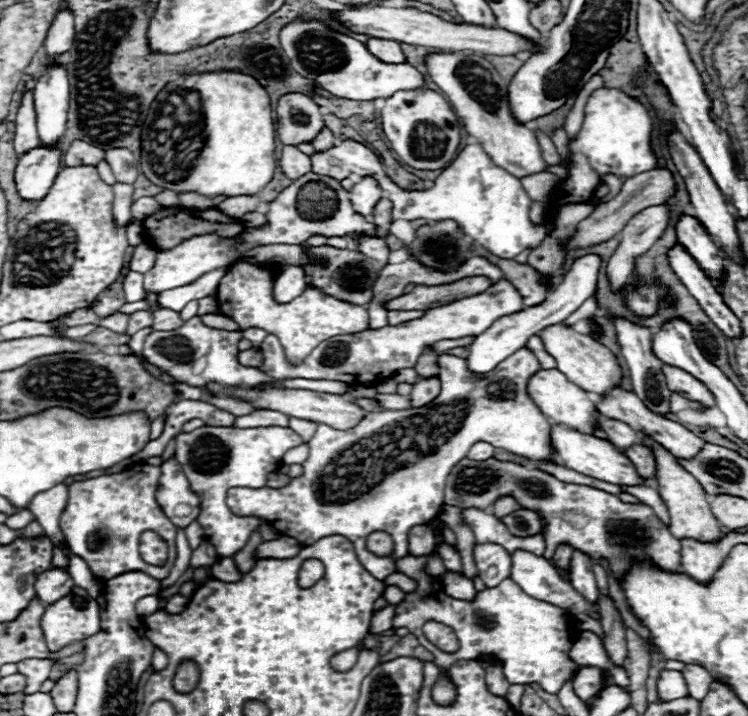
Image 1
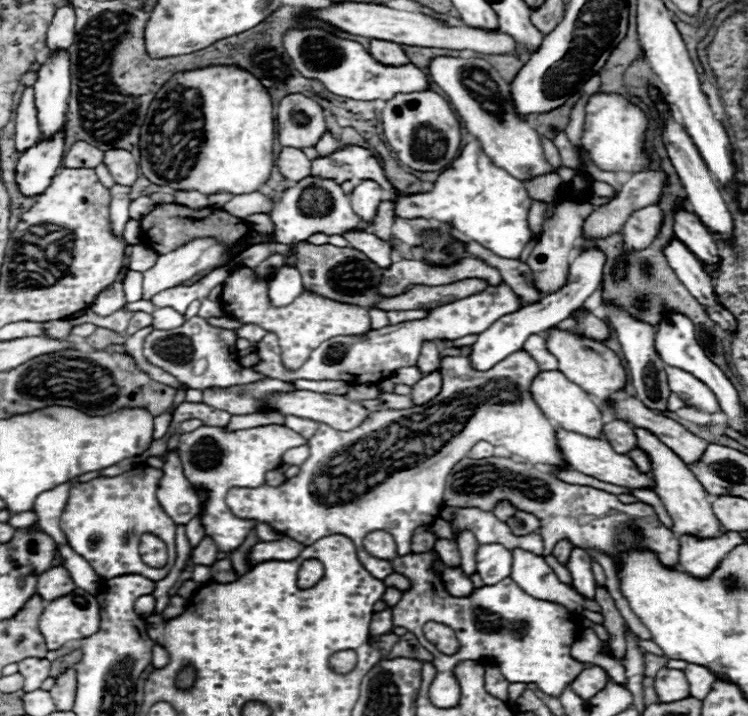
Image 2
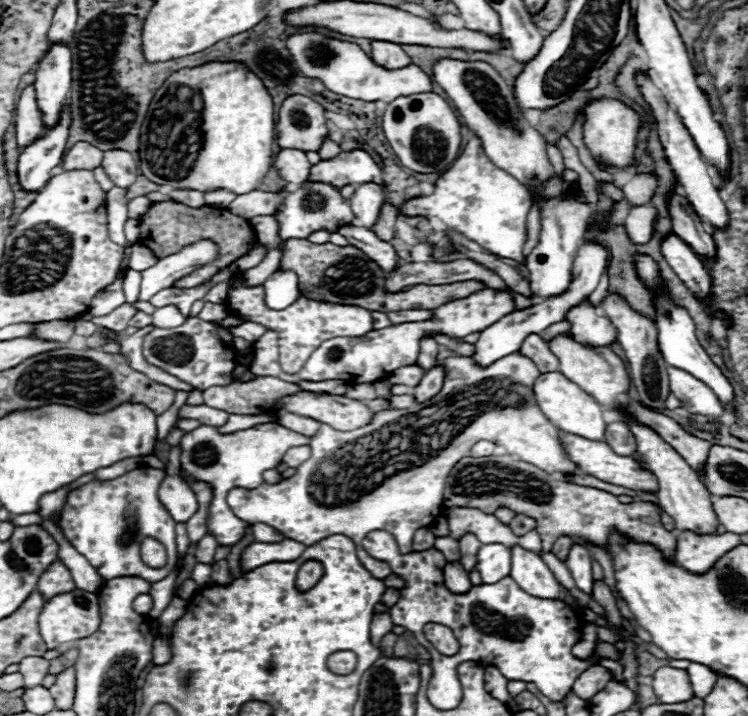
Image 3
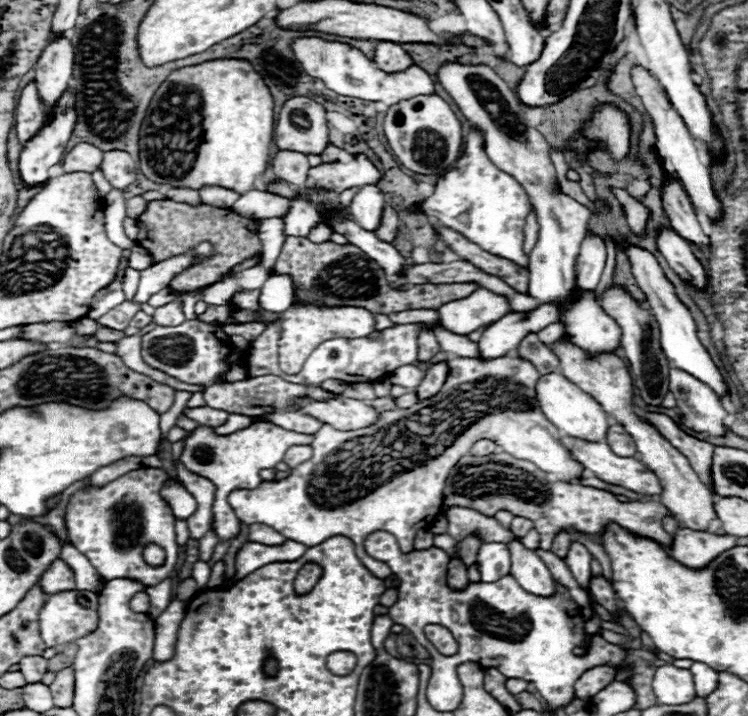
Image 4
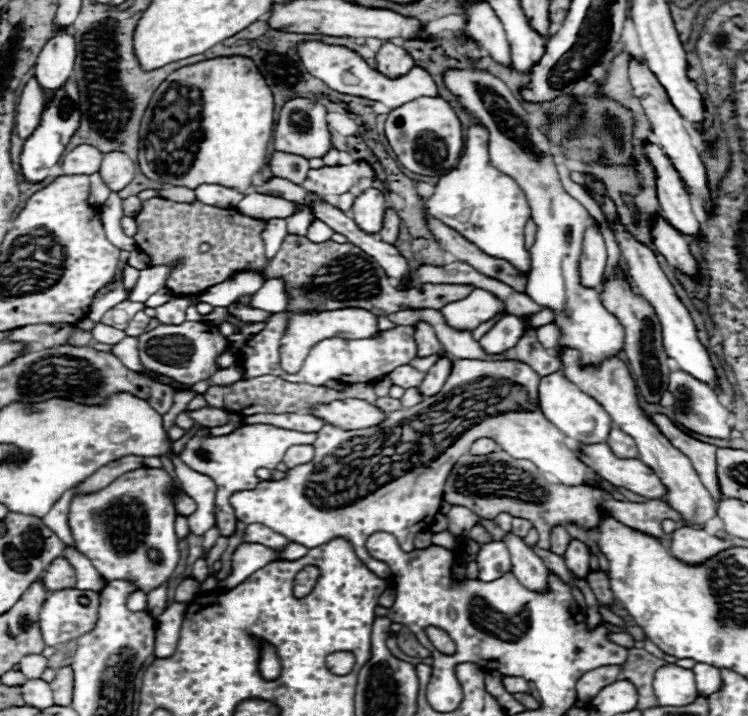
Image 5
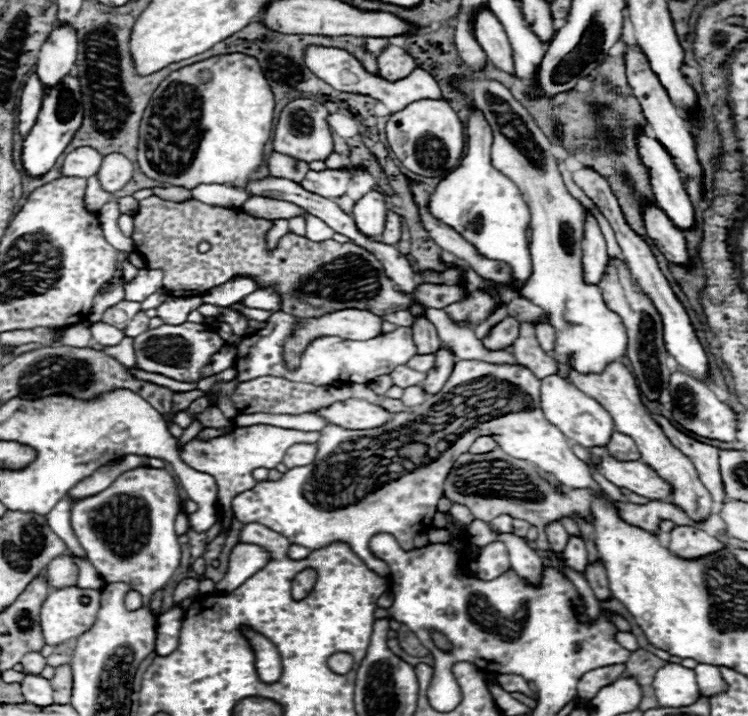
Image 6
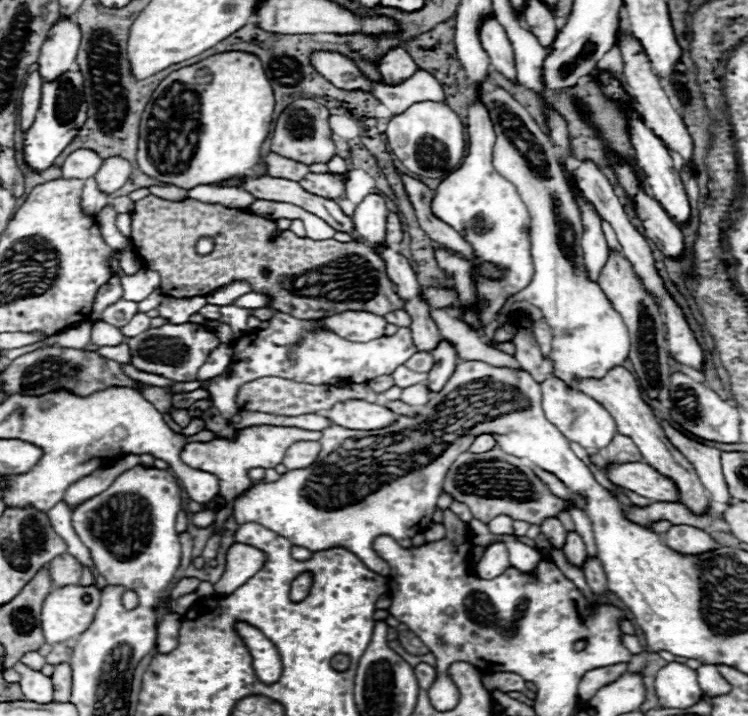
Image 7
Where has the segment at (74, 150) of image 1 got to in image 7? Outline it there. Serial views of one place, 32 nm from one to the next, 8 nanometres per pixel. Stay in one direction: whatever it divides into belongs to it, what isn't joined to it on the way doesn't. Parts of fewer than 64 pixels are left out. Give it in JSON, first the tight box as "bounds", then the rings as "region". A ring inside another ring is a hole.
{"bounds":[62,150,102,180],"region":[[[76,150],[62,164],[62,178],[88,180],[98,172],[100,166],[102,166],[102,160],[100,160],[100,156],[96,156],[96,152],[92,152],[92,150]]]}

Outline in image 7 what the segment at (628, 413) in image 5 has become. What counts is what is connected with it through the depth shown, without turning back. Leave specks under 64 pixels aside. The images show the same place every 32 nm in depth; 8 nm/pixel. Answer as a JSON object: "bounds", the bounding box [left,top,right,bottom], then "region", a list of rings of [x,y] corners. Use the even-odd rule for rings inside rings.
{"bounds":[580,368,708,514],"region":[[[614,368],[608,374],[608,378],[604,378],[604,380],[582,380],[580,382],[580,390],[586,396],[590,396],[596,402],[600,402],[612,414],[612,418],[616,420],[618,432],[624,434],[624,436],[630,436],[634,440],[634,444],[642,452],[646,464],[650,464],[652,468],[660,470],[670,480],[676,480],[676,484],[680,488],[680,502],[684,506],[688,506],[696,514],[702,512],[708,506],[708,496],[706,496],[704,486],[700,484],[700,480],[698,480],[692,464],[664,436],[664,430],[662,430],[660,420],[654,416],[654,410],[644,402],[636,378],[626,368]]]}

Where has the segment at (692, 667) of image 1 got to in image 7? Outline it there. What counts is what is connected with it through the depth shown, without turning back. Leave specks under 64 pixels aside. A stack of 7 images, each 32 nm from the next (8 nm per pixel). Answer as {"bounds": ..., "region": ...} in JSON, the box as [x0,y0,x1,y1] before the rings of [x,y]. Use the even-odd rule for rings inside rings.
{"bounds":[696,664,730,698],"region":[[[704,664],[696,672],[698,672],[698,684],[708,698],[730,692],[730,684],[720,676],[720,672],[716,672],[714,664]]]}

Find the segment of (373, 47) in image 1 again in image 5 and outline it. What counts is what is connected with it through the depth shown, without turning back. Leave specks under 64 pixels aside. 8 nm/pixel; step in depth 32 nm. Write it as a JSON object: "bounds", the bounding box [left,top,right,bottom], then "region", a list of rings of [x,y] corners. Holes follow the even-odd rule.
{"bounds":[376,44,416,78],"region":[[[384,44],[376,56],[376,64],[378,70],[388,76],[388,78],[398,78],[404,76],[406,72],[410,72],[416,64],[412,60],[412,56],[408,56],[408,52],[400,46],[394,44]]]}

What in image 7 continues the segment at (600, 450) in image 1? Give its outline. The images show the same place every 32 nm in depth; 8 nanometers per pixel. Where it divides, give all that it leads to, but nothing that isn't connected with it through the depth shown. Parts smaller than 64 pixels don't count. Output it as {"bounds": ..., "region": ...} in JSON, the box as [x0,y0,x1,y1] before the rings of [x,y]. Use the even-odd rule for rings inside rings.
{"bounds":[608,462,680,502],"region":[[[644,462],[610,466],[608,478],[626,490],[650,498],[652,502],[678,502],[680,498],[678,486]]]}

